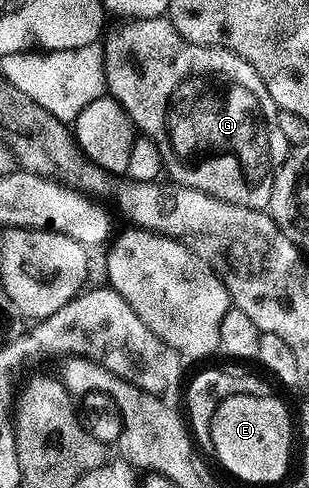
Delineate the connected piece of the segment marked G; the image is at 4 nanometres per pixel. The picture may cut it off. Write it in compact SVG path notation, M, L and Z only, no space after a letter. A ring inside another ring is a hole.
M166 16L136 18L123 21L118 25L122 26L116 27L115 30L107 29L100 42L104 52L106 89L109 97L115 98L121 104L135 127L145 137L153 140L156 148L160 148L165 173L171 174L175 178L173 181L178 186L190 186L194 190L203 190L205 194L211 194L214 198L221 198L223 202L231 202L237 206L247 206L253 210L266 210L270 205L270 197L272 196L274 172L280 168L280 164L286 159L288 147L284 135L281 134L280 128L276 125L278 106L272 100L272 96L268 96L268 88L264 88L264 80L260 80L260 76L256 76L256 68L252 68L252 64L248 64L248 60L244 60L236 52L225 50L222 46L201 46L184 40L184 36L180 36L180 32L176 32L176 28Z

